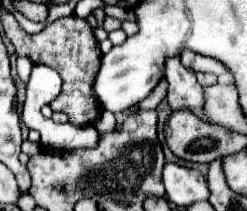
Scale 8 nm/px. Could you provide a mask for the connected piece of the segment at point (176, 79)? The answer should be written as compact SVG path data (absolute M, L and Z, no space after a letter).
M178 56L166 60L164 78L168 82L166 100L168 100L172 110L184 110L186 108L186 110L194 112L198 118L202 118L204 122L210 122L210 118L206 118L206 112L202 110L202 106L204 106L202 86L198 84L192 70L188 70L180 64Z

